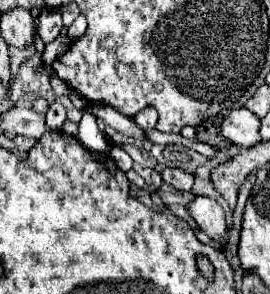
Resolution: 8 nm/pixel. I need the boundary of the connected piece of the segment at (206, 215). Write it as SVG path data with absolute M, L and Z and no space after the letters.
M195 196L189 206L187 206L191 218L197 222L197 226L213 240L225 242L227 234L225 234L225 214L223 208L209 196Z

